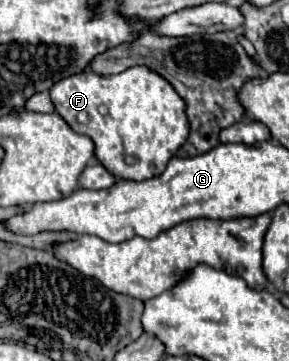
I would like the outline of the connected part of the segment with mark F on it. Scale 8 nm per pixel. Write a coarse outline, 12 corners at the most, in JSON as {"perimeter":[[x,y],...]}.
{"perimeter":[[82,72],[50,88],[114,178],[162,174],[184,100],[156,72]]}

